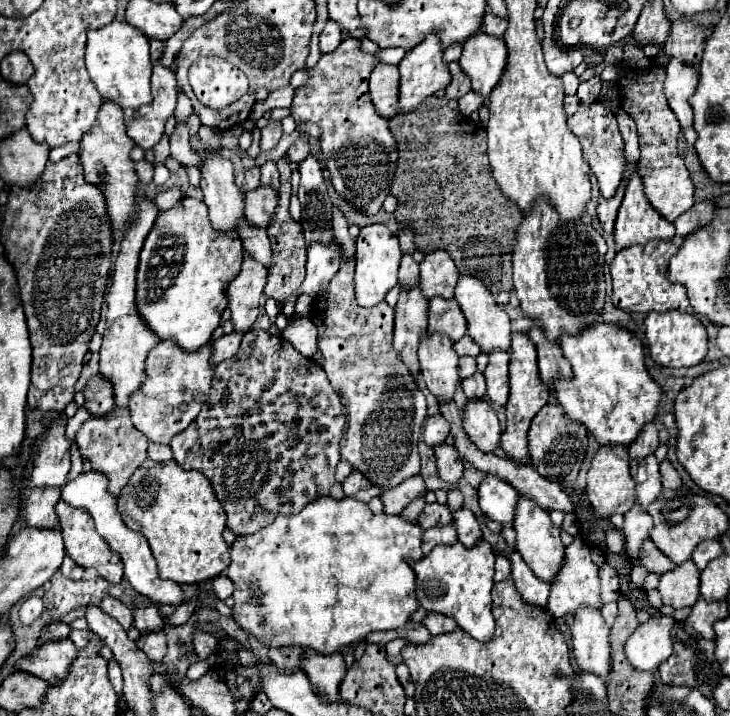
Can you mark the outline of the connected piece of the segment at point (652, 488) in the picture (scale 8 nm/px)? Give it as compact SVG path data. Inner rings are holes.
M647 456L639 460L639 464L645 466L647 470L647 480L643 484L637 484L637 504L647 508L661 492L661 480L659 480L659 464L655 456ZM647 462L647 464L645 464Z

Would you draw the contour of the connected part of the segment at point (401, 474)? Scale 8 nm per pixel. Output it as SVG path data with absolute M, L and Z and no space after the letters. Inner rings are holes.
M351 256L329 286L313 300L311 304L311 320L319 328L319 352L323 354L321 368L327 372L327 378L345 406L347 428L341 438L341 458L345 458L355 470L363 472L369 480L383 480L377 482L381 490L393 488L395 484L403 482L405 478L419 474L419 436L421 426L425 422L425 396L419 390L415 378L411 376L409 368L399 358L397 350L393 348L393 308L383 300L375 308L361 308L355 300L355 256Z

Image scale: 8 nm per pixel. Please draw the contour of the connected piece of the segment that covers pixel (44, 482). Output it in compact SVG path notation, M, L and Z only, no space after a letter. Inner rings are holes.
M61 416L61 420L55 422L43 436L37 448L37 456L33 460L33 472L31 472L33 486L59 488L61 484L65 484L71 466L69 460L71 442L65 436L65 426L67 426L67 416Z

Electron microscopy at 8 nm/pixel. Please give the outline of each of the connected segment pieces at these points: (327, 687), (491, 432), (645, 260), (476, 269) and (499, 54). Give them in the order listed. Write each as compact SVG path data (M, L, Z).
M303 648L301 668L321 696L329 700L339 698L339 684L347 672L341 652L321 654L321 652L315 652L313 648Z
M483 398L467 400L463 428L467 438L481 452L493 452L499 446L501 426L499 426L499 420L497 420L493 408Z
M653 240L635 248L619 250L611 262L611 280L613 280L613 304L625 312L669 312L681 308L687 298L685 286L673 284L667 280L669 258L677 252L675 242Z
M429 96L413 112L399 114L389 120L389 128L399 148L399 168L391 186L391 194L399 200L395 218L399 226L411 226L415 230L415 246L423 254L443 248L455 260L461 276L471 274L483 280L499 304L509 304L513 290L511 282L511 248L515 242L515 228L521 222L521 210L515 202L503 196L499 184L491 174L487 160L487 134L485 128L459 112L455 100Z
M483 28L477 30L463 44L459 66L471 78L473 90L481 96L489 96L497 80L503 76L507 64L507 48L503 38L487 34Z

